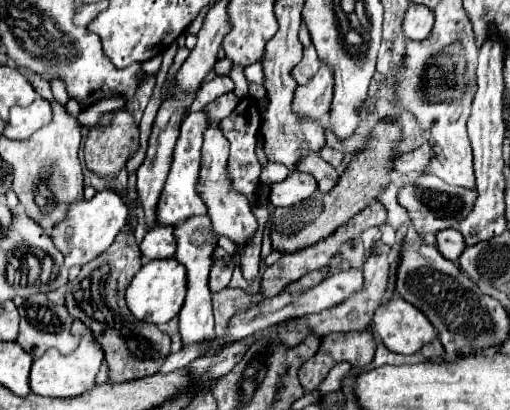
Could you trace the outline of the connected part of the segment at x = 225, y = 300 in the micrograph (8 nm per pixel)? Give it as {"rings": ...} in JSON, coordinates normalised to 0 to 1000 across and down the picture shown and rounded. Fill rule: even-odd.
{"rings":[[[437,702],[433,712],[422,712],[418,717],[418,768],[425,820],[441,815],[445,785],[457,766],[465,766],[469,756],[480,756],[484,746],[496,746],[512,732],[520,732],[520,724],[510,710],[498,720],[488,720],[469,702]]]}

